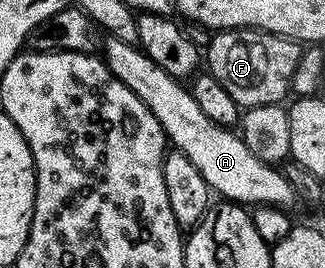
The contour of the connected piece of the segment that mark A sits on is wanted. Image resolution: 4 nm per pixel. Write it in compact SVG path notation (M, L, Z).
M106 35L104 39L103 59L111 74L115 74L115 78L119 78L119 82L123 82L123 86L134 92L143 106L147 106L147 110L155 114L159 126L165 132L166 141L176 151L191 158L195 170L203 174L216 195L218 192L226 201L242 206L253 204L252 206L270 206L282 210L289 208L288 204L295 200L295 193L287 182L284 171L272 164L259 162L259 158L255 158L255 154L247 150L244 140L236 131L230 130L226 125L211 122L211 118L203 114L199 102L195 102L192 91L182 81L167 74L163 66L155 66L155 62L151 62L151 58L137 44L119 42L119 38L110 35Z

